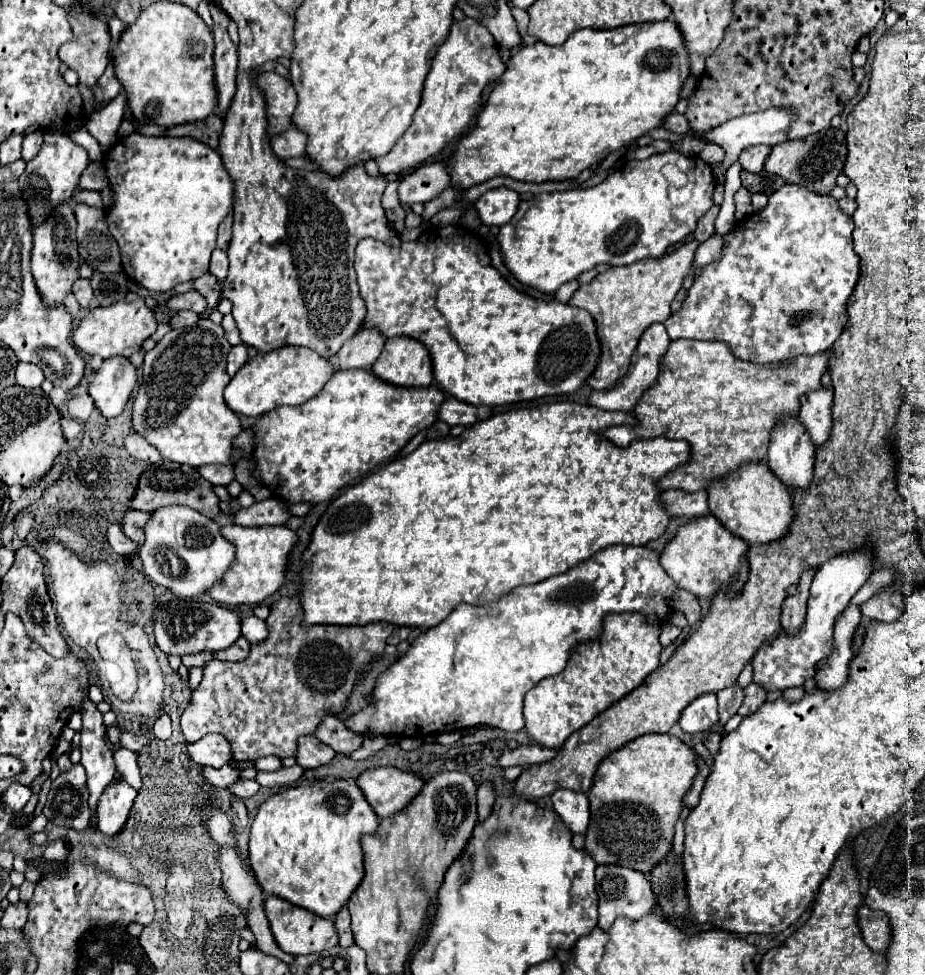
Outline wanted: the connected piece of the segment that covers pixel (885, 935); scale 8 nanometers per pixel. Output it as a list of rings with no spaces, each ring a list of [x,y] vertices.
[[[861,906],[857,910],[857,920],[865,944],[875,952],[885,952],[891,932],[889,918],[879,910],[869,910],[867,906]]]

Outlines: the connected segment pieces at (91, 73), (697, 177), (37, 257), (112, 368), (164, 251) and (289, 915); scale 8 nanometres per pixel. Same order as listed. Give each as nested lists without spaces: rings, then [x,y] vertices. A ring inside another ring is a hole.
[[[75,2],[71,8],[67,8],[67,16],[73,28],[73,40],[69,40],[67,44],[63,44],[59,48],[59,58],[73,68],[79,74],[79,82],[93,88],[97,78],[101,76],[101,72],[107,68],[109,64],[109,48],[111,48],[111,34],[109,34],[109,26],[103,18],[99,18],[97,14],[93,14],[89,10],[89,6]]]
[[[669,150],[663,154],[653,154],[647,160],[629,161],[623,166],[623,170],[615,170],[607,176],[607,180],[593,188],[539,194],[535,204],[525,212],[517,226],[507,224],[497,234],[505,266],[521,284],[545,294],[555,294],[559,286],[575,280],[577,276],[599,264],[609,262],[611,266],[625,266],[647,256],[657,258],[665,254],[669,246],[695,232],[697,220],[713,206],[715,186],[717,180],[707,162],[703,162],[701,158],[687,158],[675,150]],[[665,164],[675,164],[687,176],[687,184],[681,188],[671,186],[661,174],[661,168]]]
[[[69,202],[61,204],[61,208],[53,212],[49,220],[43,220],[33,234],[35,234],[35,246],[33,246],[31,266],[41,298],[45,300],[45,304],[63,304],[63,298],[67,296],[67,292],[71,292],[71,286],[77,280],[77,268],[81,264],[75,240],[75,214],[71,204]]]
[[[107,358],[87,386],[95,408],[105,416],[119,416],[137,384],[137,370],[127,358]]]
[[[137,132],[121,138],[103,156],[109,188],[113,190],[113,206],[107,212],[107,224],[119,244],[123,270],[137,284],[167,292],[181,282],[195,280],[209,270],[209,258],[215,250],[217,226],[233,208],[233,182],[221,162],[221,156],[191,138],[141,136]]]
[[[267,896],[265,900],[265,912],[271,924],[271,932],[277,940],[277,944],[293,956],[301,956],[301,954],[313,954],[313,952],[323,952],[329,950],[333,946],[339,944],[339,936],[333,928],[333,922],[329,918],[321,918],[305,908],[293,906],[291,902],[277,898],[277,896]]]

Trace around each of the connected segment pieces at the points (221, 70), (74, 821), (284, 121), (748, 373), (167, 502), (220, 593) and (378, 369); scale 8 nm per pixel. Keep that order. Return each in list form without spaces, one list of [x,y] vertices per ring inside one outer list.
[[[213,12],[213,36],[215,36],[215,90],[217,90],[217,112],[223,116],[229,110],[233,92],[237,90],[237,48],[229,40],[227,26],[229,16],[225,12]]]
[[[75,764],[67,774],[61,774],[53,784],[47,796],[47,804],[43,814],[55,826],[73,828],[77,832],[85,832],[91,826],[89,812],[89,792],[85,788],[85,768]]]
[[[261,72],[257,76],[257,84],[261,84],[261,92],[265,92],[269,134],[281,134],[293,126],[291,114],[297,106],[297,94],[289,80],[275,72]]]
[[[671,340],[665,356],[661,358],[661,376],[657,376],[657,384],[653,384],[653,388],[649,388],[649,392],[645,392],[645,396],[641,396],[637,408],[633,410],[633,416],[637,420],[635,426],[613,426],[613,428],[607,428],[605,430],[605,438],[607,440],[613,440],[613,444],[617,446],[627,446],[631,444],[633,440],[637,438],[657,438],[657,436],[665,436],[665,438],[683,438],[689,442],[691,446],[691,458],[689,458],[689,464],[683,464],[679,468],[675,468],[673,472],[669,472],[667,476],[663,476],[659,480],[659,490],[669,490],[669,488],[681,488],[685,492],[699,492],[699,490],[705,490],[707,484],[717,478],[717,476],[725,476],[729,472],[733,472],[733,468],[737,470],[743,462],[759,462],[765,458],[765,452],[767,452],[767,446],[769,446],[769,428],[779,420],[781,414],[795,414],[799,412],[799,396],[811,392],[811,390],[817,390],[821,386],[821,374],[827,370],[827,358],[829,354],[817,354],[817,356],[797,356],[785,364],[753,364],[753,362],[745,362],[745,360],[739,360],[731,354],[731,350],[723,344],[723,342],[701,342],[701,340]]]
[[[163,460],[161,464],[149,464],[145,472],[141,474],[141,482],[137,484],[137,492],[133,494],[133,502],[129,500],[131,510],[143,510],[143,512],[153,512],[161,506],[171,506],[171,504],[181,504],[189,506],[197,512],[201,512],[207,518],[215,518],[219,514],[219,498],[213,492],[213,486],[197,474],[195,468]]]
[[[221,526],[221,536],[235,546],[235,560],[229,572],[213,584],[205,594],[211,596],[217,604],[241,606],[241,604],[259,604],[267,596],[271,596],[285,580],[287,556],[297,542],[297,534],[285,526],[261,526],[261,528],[245,528],[245,526]]]
[[[389,338],[371,372],[393,386],[427,388],[433,384],[429,352],[413,338]]]

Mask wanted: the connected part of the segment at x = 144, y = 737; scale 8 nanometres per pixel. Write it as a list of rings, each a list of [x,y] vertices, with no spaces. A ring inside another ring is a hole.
[[[141,728],[139,734],[135,734],[135,732],[125,732],[125,734],[121,734],[121,746],[123,746],[123,748],[129,748],[129,750],[133,750],[133,752],[143,750],[149,742],[151,742],[151,736],[149,736],[149,730],[147,730],[147,728]]]

